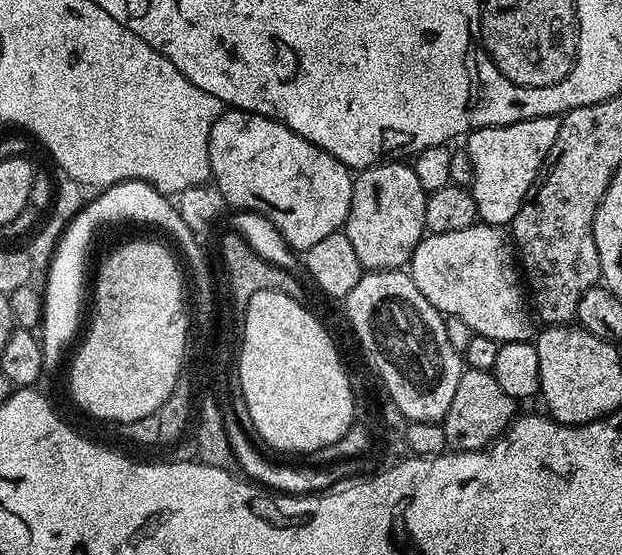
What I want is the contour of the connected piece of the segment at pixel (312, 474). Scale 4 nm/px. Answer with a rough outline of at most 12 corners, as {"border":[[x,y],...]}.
{"border":[[239,397],[218,399],[238,468],[274,493],[327,491],[358,474],[356,459],[280,467],[241,428]]}

